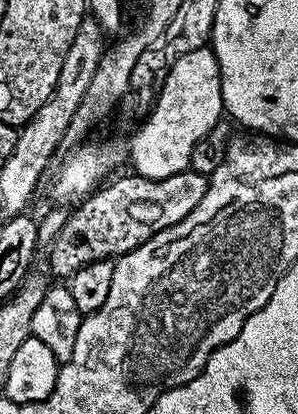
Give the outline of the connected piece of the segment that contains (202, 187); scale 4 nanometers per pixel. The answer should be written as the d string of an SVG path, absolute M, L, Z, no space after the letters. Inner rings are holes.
M190 168L161 180L127 175L100 186L72 210L47 253L49 269L55 276L68 279L83 266L138 249L159 231L185 219L199 205L209 186L208 177Z

